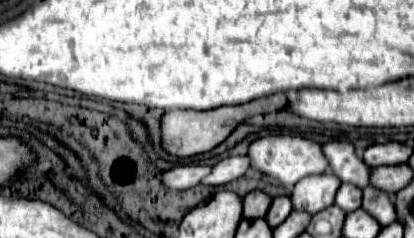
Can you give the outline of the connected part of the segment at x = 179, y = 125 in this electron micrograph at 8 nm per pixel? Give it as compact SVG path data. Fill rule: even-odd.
M274 93L270 97L262 97L262 99L254 99L250 103L244 105L234 105L234 107L218 107L218 109L210 109L210 111L192 111L192 109L174 109L168 111L162 117L162 143L164 147L180 157L190 157L190 155L198 155L198 153L206 153L212 151L214 147L218 147L240 123L244 123L246 119L258 115L258 113L272 113L272 111L280 111L284 109L288 103L286 93Z

